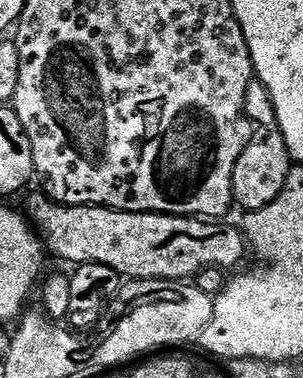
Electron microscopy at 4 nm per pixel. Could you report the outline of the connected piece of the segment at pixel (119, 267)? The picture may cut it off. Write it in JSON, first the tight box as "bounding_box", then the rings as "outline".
{"bounding_box":[24,194,248,280],"outline":[[[49,194],[34,195],[24,206],[29,222],[36,228],[45,246],[54,255],[67,259],[71,265],[81,263],[99,263],[114,269],[127,280],[136,279],[176,279],[193,280],[203,267],[221,267],[231,269],[248,255],[248,244],[241,226],[234,227],[230,221],[215,221],[192,215],[158,215],[155,211],[132,213],[118,211],[114,207],[68,207],[64,203],[55,203]]]}

